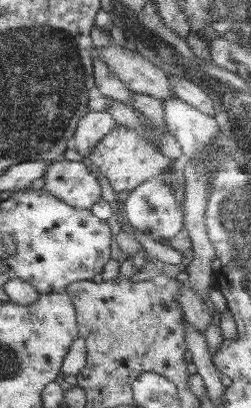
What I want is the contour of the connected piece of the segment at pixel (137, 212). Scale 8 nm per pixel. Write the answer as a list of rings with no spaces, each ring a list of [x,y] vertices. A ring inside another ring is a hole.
[[[164,175],[147,180],[131,194],[125,204],[125,215],[132,226],[143,233],[151,234],[159,241],[167,240],[170,242],[186,228],[187,214],[185,208],[178,206],[174,189],[165,181]]]

